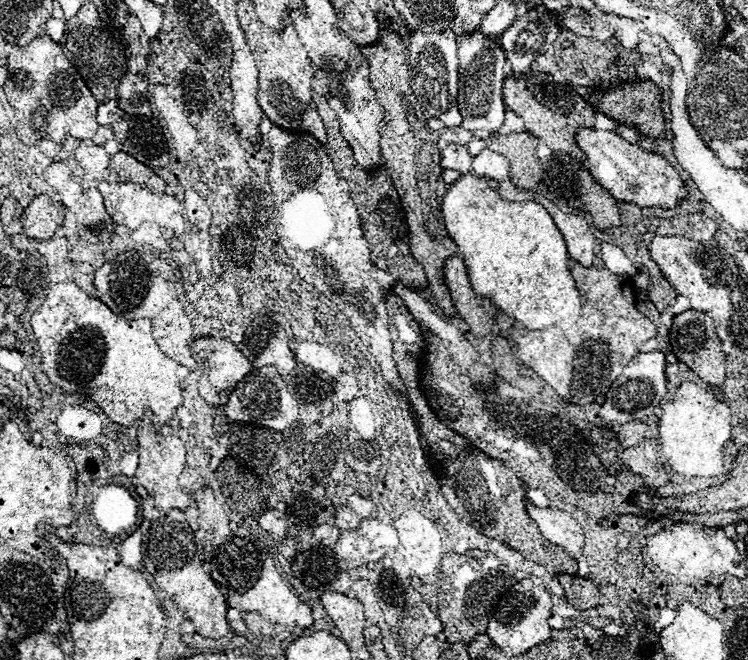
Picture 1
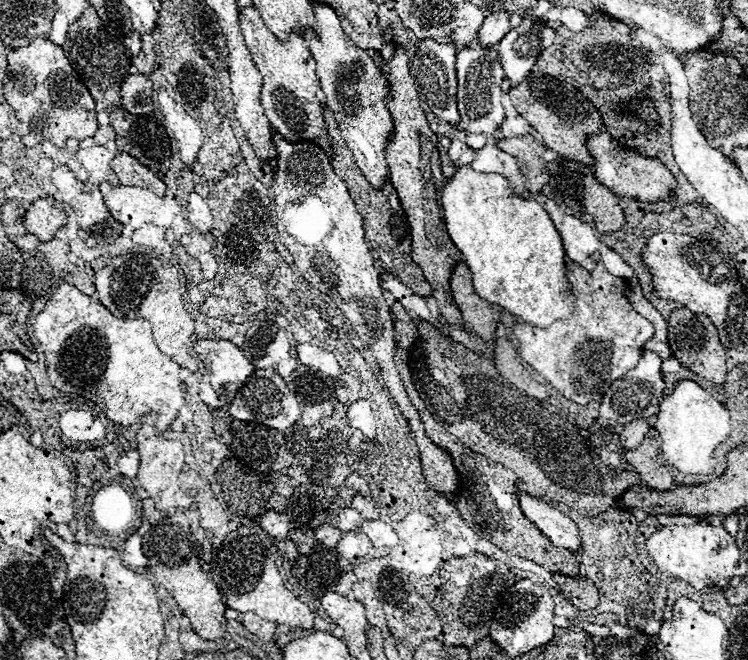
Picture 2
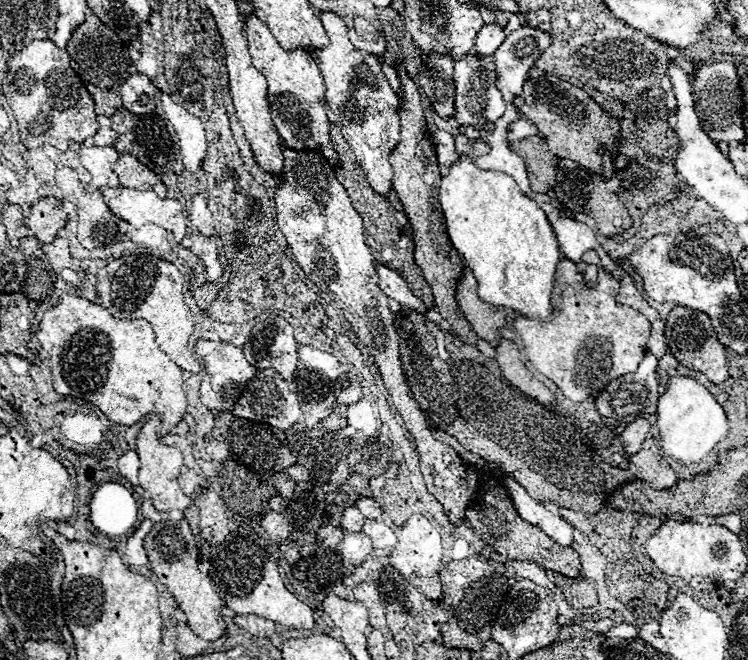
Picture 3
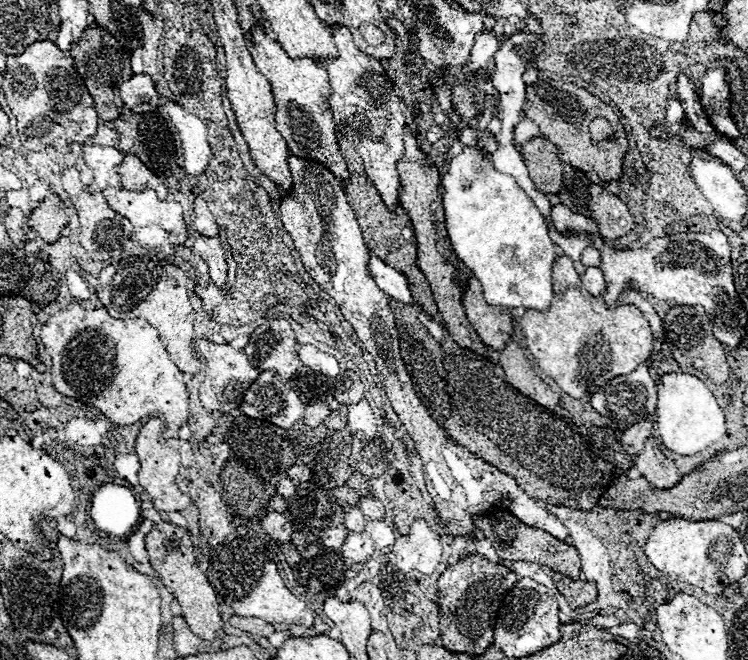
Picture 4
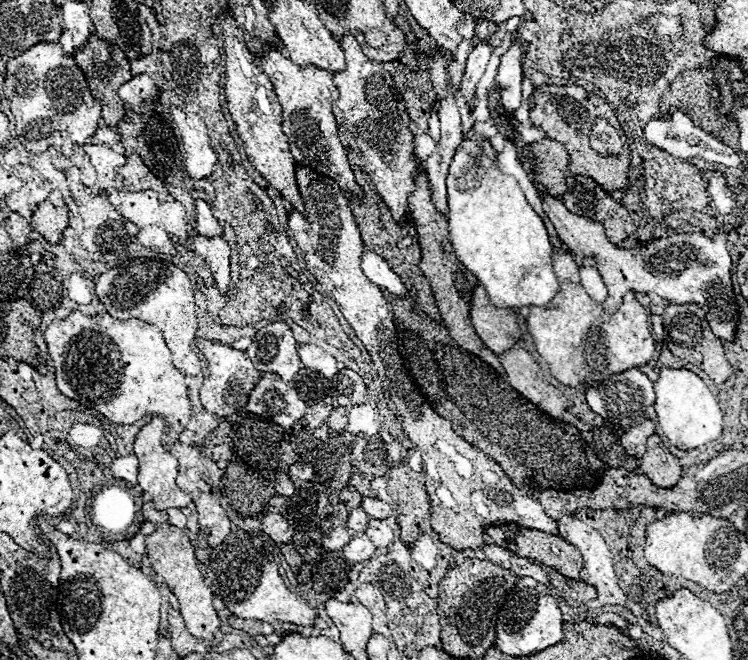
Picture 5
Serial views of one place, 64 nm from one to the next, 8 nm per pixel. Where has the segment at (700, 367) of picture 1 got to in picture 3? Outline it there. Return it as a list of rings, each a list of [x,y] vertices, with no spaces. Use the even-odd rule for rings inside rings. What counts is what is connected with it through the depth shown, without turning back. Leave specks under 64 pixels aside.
[[[674,306],[666,318],[666,340],[670,352],[676,356],[676,360],[690,370],[702,372],[708,380],[714,384],[722,384],[728,378],[728,358],[726,358],[726,348],[718,342],[714,326],[710,318],[700,312],[700,310],[690,310],[686,306]]]

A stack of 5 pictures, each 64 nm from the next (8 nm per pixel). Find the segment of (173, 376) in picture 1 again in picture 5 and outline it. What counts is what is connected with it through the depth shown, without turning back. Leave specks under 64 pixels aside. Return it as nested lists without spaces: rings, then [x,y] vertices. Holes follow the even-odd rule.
[[[72,312],[64,320],[54,320],[44,332],[44,338],[48,354],[56,364],[56,386],[64,396],[86,408],[98,410],[114,424],[134,424],[144,416],[158,416],[168,424],[172,436],[186,430],[186,424],[190,422],[188,388],[184,376],[172,364],[170,350],[166,348],[158,326],[142,320],[118,320],[110,314],[86,316],[82,312]]]

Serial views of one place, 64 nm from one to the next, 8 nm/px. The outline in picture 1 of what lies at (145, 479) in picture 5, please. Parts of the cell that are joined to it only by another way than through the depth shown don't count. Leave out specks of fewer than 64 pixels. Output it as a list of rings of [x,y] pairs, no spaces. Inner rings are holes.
[[[142,428],[138,432],[138,452],[140,452],[140,462],[134,476],[136,482],[148,490],[148,494],[154,498],[160,510],[170,510],[170,508],[186,510],[192,504],[192,498],[184,494],[178,486],[178,476],[186,466],[186,448],[180,442],[180,438],[162,436],[156,434],[152,428]]]

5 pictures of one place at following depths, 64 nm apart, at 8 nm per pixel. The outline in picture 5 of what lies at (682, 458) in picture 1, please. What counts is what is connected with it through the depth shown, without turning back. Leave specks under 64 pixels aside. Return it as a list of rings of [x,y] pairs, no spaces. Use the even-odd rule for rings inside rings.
[[[664,366],[658,380],[654,382],[656,392],[656,414],[658,424],[664,430],[666,438],[680,450],[694,450],[710,440],[716,440],[722,434],[722,410],[710,388],[702,382],[700,376],[686,368]]]

